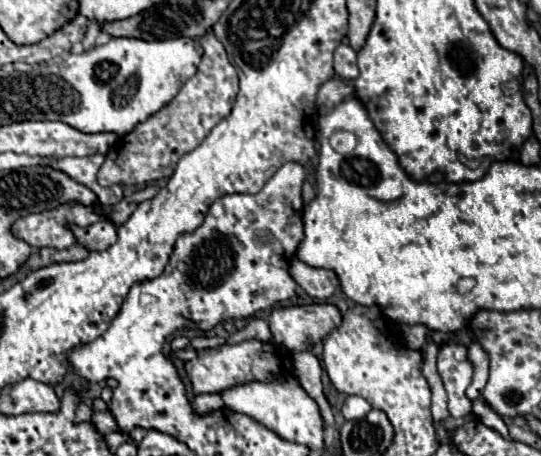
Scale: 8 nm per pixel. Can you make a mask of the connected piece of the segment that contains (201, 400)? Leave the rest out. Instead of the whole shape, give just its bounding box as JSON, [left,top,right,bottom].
[192,394,224,414]

